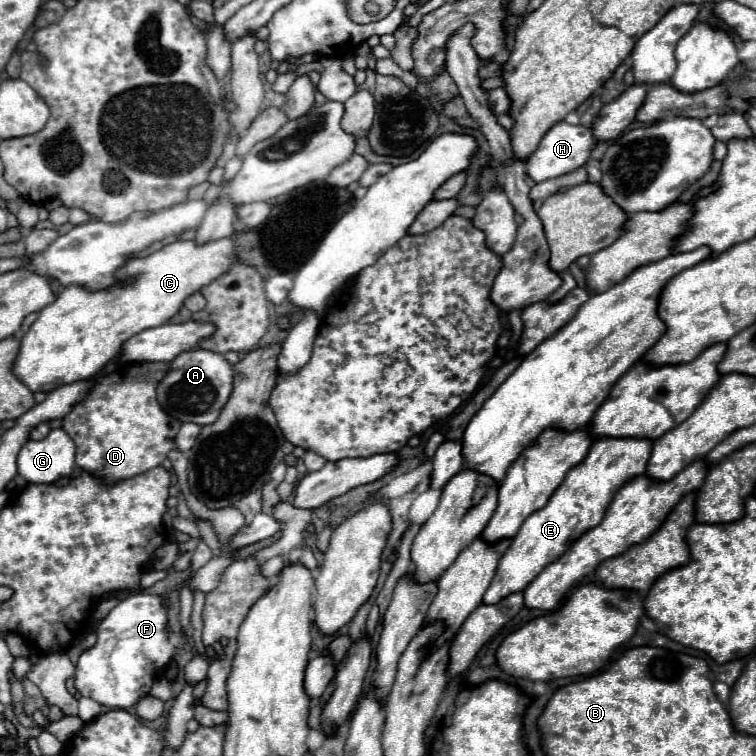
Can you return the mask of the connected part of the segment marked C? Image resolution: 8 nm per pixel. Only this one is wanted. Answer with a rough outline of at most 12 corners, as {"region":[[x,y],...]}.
{"region":[[232,238],[130,260],[126,288],[64,288],[20,338],[32,392],[94,378],[224,274]]}

